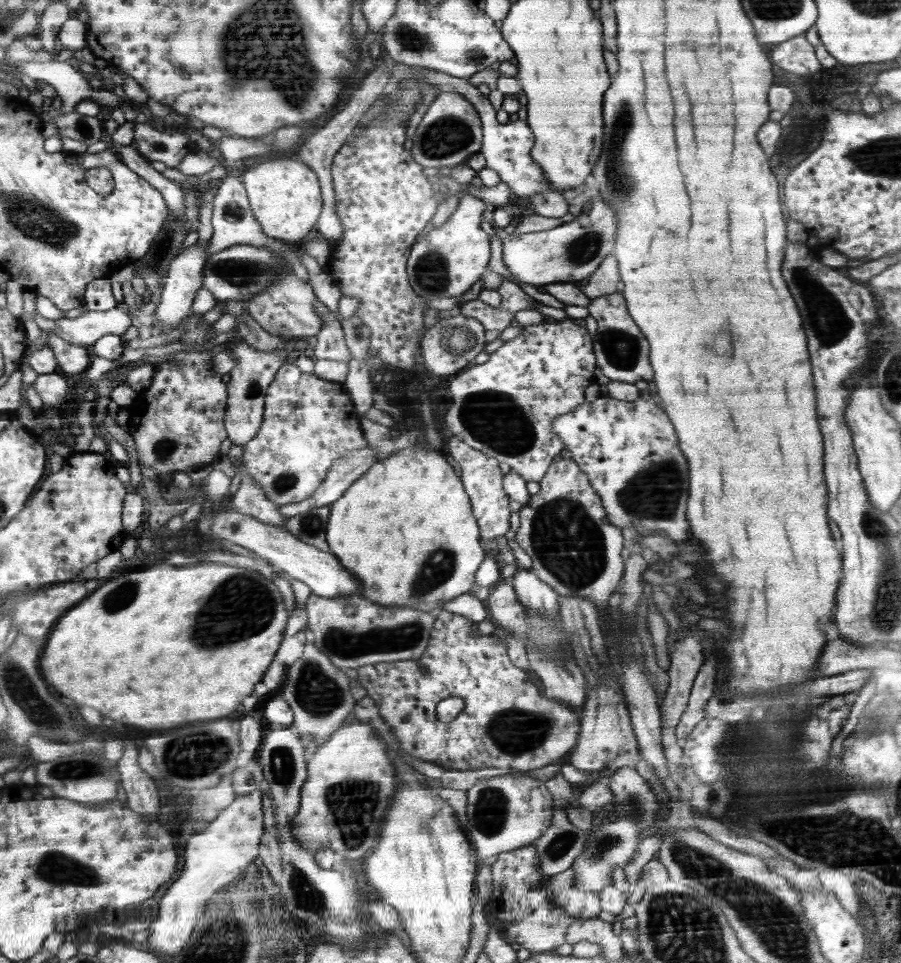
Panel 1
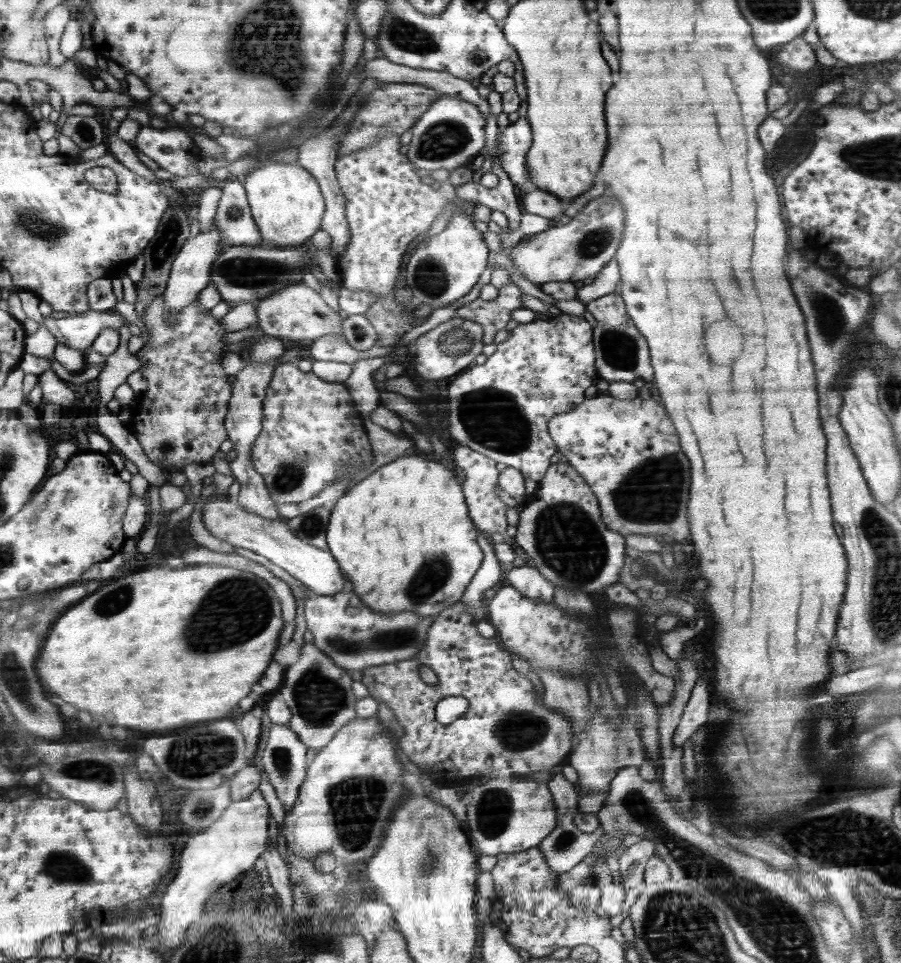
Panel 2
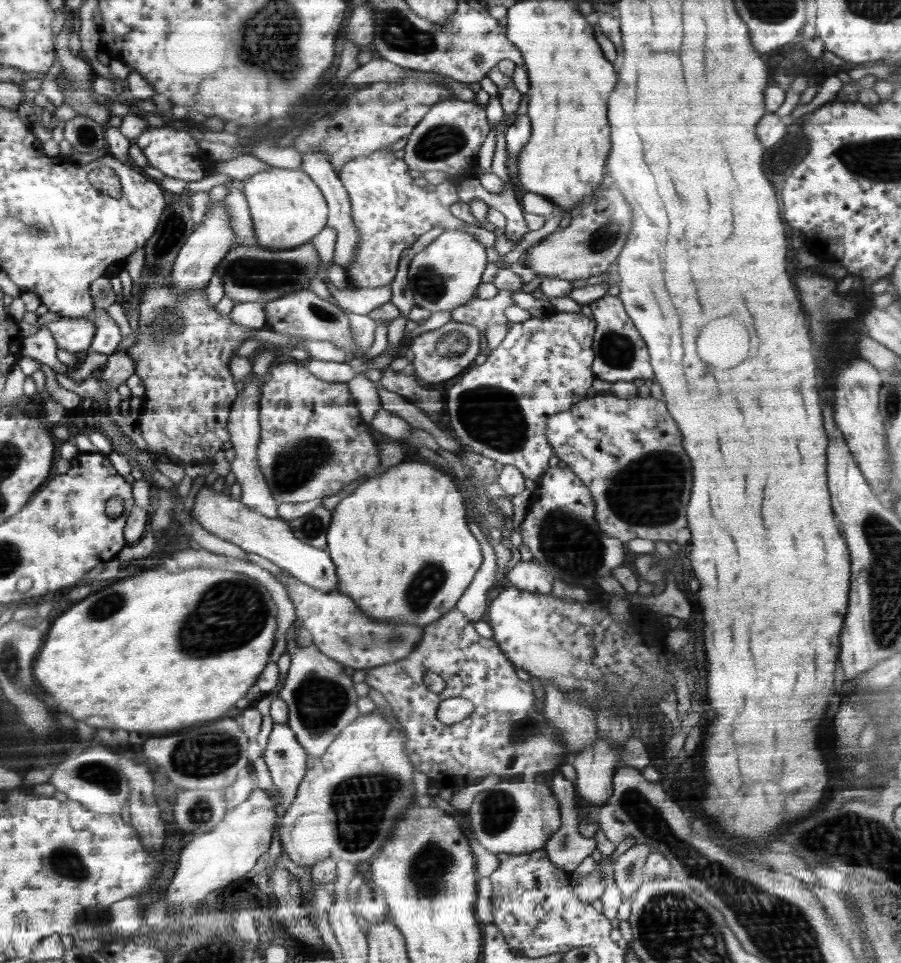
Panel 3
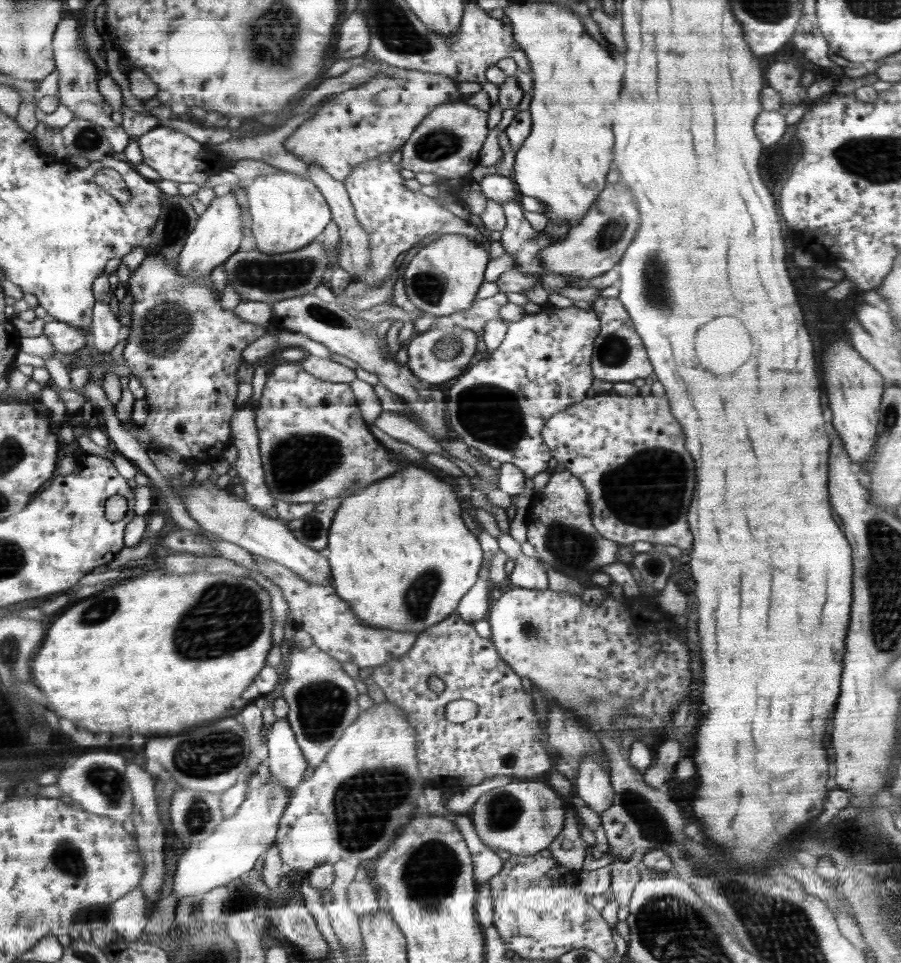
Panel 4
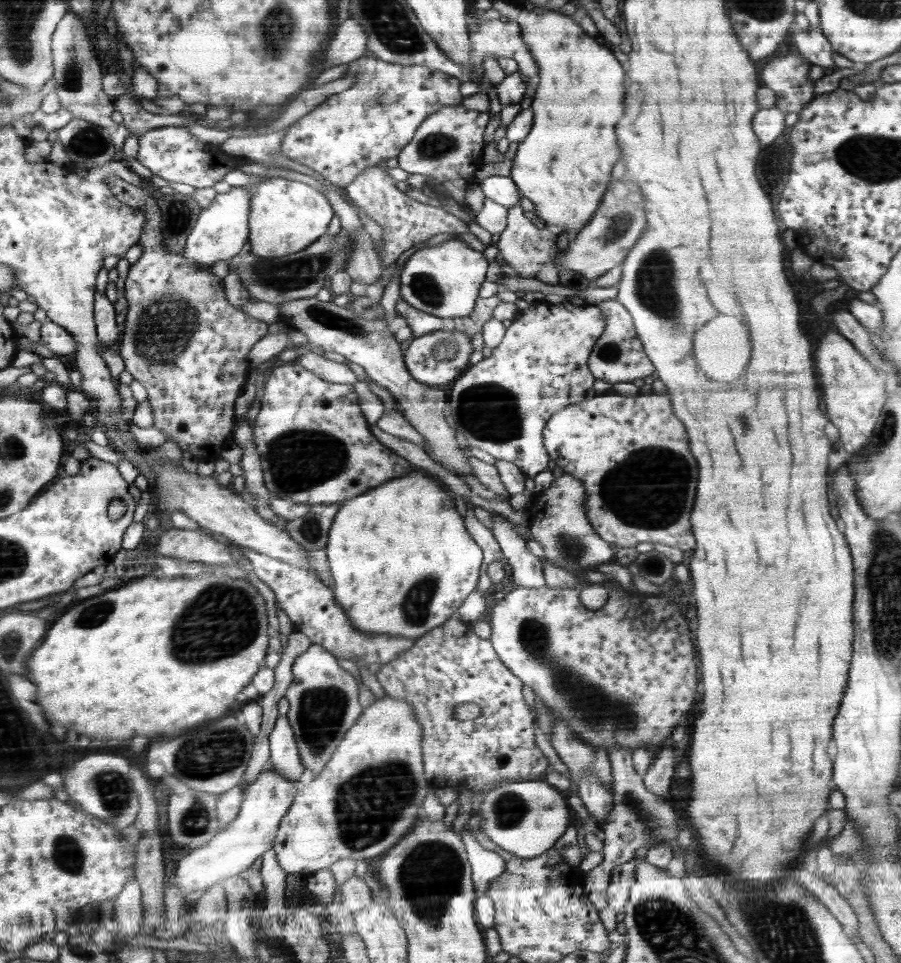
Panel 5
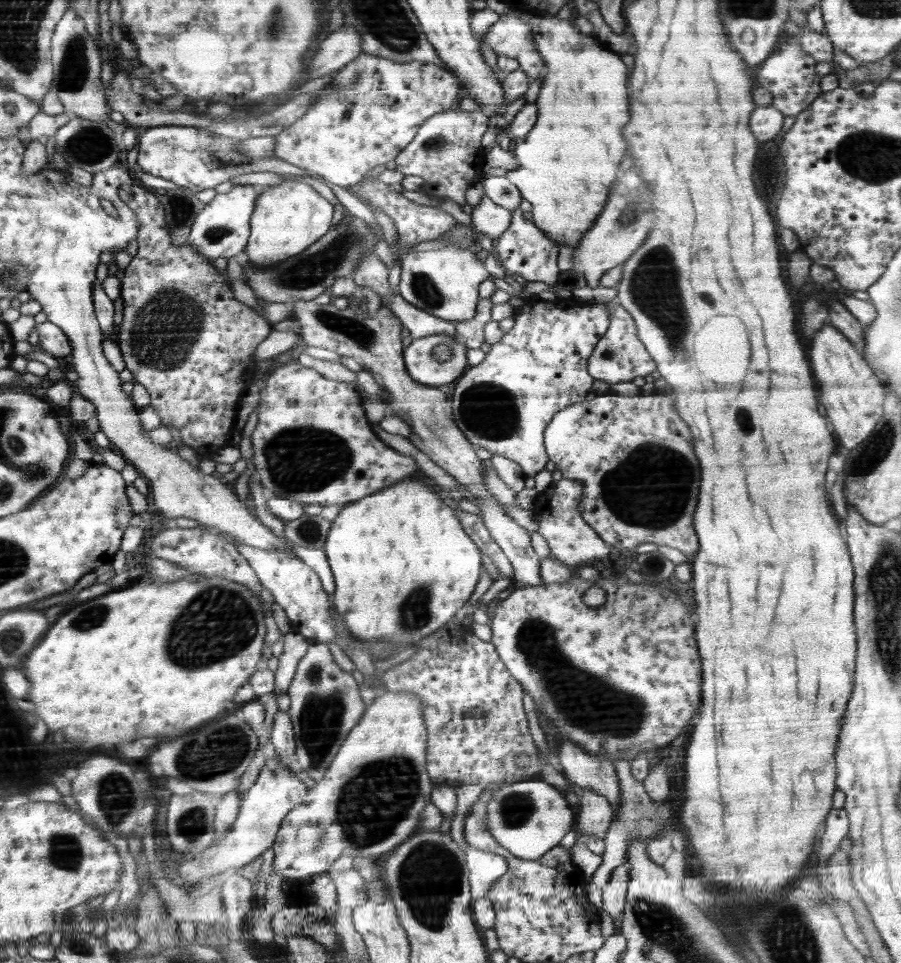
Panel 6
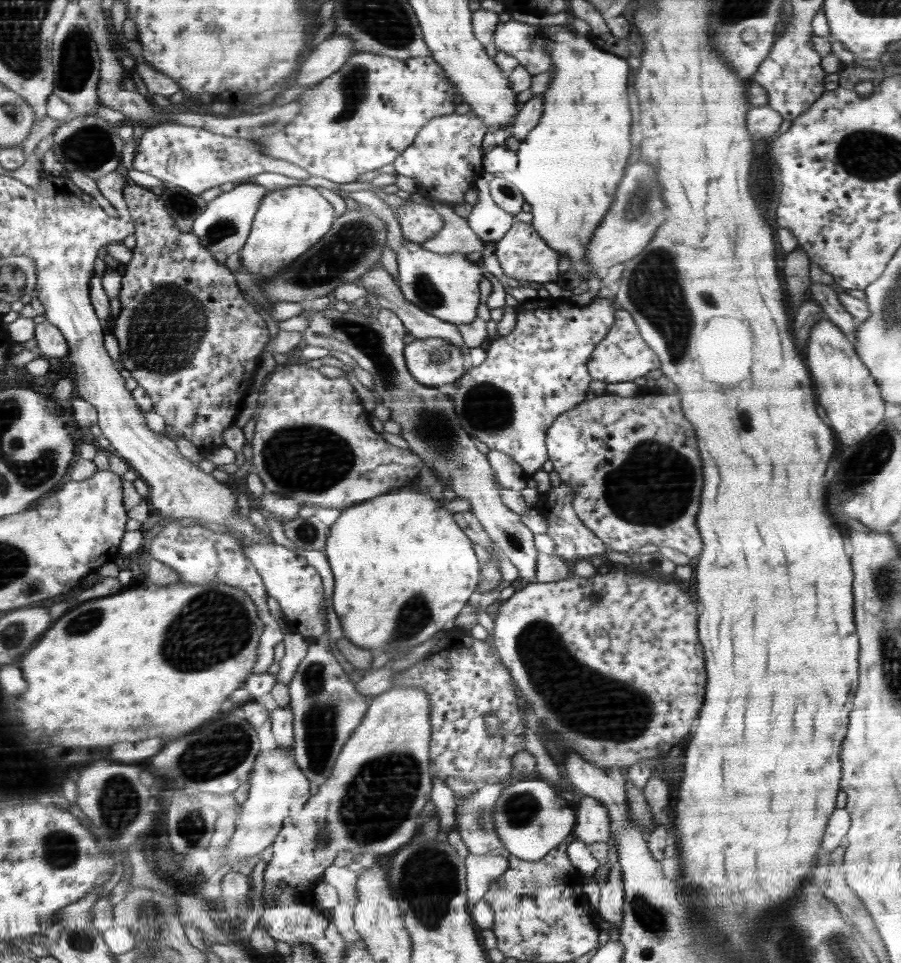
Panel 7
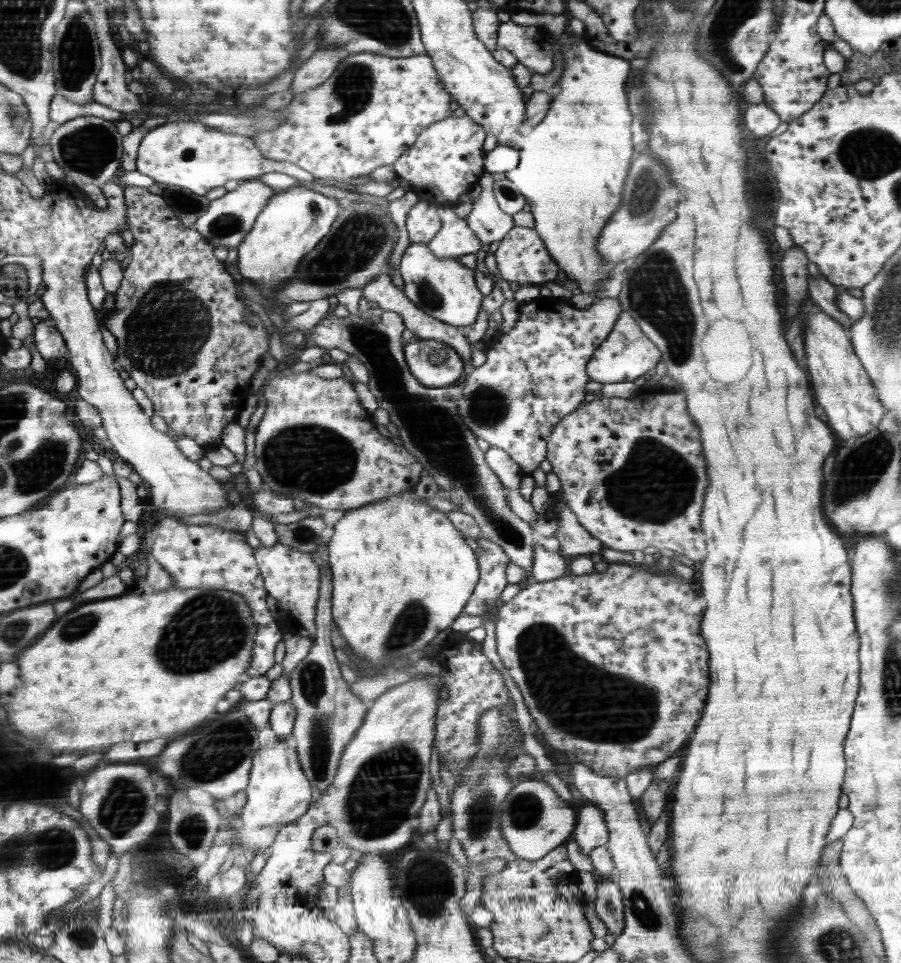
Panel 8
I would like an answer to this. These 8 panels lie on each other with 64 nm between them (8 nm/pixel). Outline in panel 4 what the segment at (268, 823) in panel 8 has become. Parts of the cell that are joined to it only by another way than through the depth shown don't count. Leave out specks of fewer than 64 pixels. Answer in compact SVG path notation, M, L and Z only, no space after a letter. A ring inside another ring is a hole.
M272 778L258 788L250 789L234 816L226 818L224 826L220 826L218 832L210 836L210 840L192 846L184 854L180 862L180 872L176 876L174 892L180 898L202 896L252 870L260 854L273 847L274 838L277 838L276 830L280 830L278 820L284 814L290 798L287 788Z

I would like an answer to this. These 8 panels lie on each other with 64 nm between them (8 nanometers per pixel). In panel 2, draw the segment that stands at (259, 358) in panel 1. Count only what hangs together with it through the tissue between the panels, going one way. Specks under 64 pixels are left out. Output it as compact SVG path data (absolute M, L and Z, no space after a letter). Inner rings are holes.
M248 352L241 356L245 359L245 367L235 375L234 394L229 410L229 419L227 420L229 439L234 442L233 449L237 452L237 456L230 464L234 478L238 480L241 486L237 503L248 512L266 517L268 520L276 520L281 518L279 506L273 500L269 489L266 488L264 477L254 468L251 455L253 444L256 442L263 426L264 400L267 395L267 388L273 380L274 371L278 367L276 366L277 359L272 359L268 363L258 363L251 360Z

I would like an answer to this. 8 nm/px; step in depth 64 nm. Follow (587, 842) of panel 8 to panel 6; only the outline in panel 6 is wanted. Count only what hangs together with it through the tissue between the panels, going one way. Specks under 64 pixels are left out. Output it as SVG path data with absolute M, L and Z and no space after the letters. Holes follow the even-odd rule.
M582 788L584 793L578 808L578 830L582 839L588 837L604 840L613 819L613 808L608 799L589 788Z

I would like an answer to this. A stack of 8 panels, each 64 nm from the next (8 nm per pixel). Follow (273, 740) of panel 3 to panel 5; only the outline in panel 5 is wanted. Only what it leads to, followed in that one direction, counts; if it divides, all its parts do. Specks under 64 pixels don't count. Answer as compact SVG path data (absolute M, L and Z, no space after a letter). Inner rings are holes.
M279 715L276 719L269 734L269 751L268 765L272 766L272 770L288 780L298 782L305 768L300 762L294 731L286 715Z

